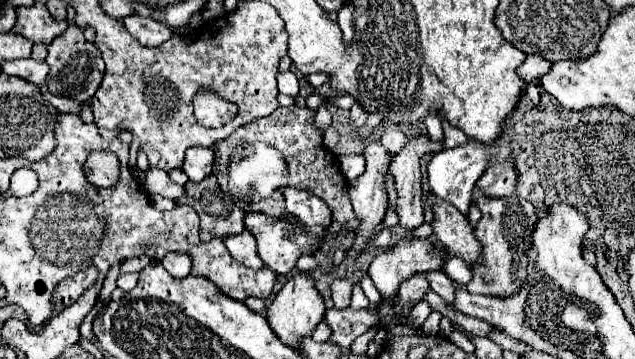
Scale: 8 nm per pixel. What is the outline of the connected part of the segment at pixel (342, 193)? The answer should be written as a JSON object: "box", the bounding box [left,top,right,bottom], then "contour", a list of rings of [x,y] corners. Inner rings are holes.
{"box":[212,104,360,244],"contour":[[[292,104],[288,108],[276,108],[266,118],[252,120],[252,124],[238,128],[232,136],[212,146],[216,152],[216,166],[212,174],[216,176],[220,190],[226,196],[232,196],[234,204],[246,214],[264,212],[264,216],[284,218],[292,224],[298,224],[298,220],[286,212],[280,188],[290,186],[320,196],[332,210],[332,224],[326,228],[320,242],[332,244],[340,232],[356,232],[360,220],[352,212],[352,204],[348,200],[348,180],[340,172],[336,156],[324,146],[314,118],[316,110]]]}

